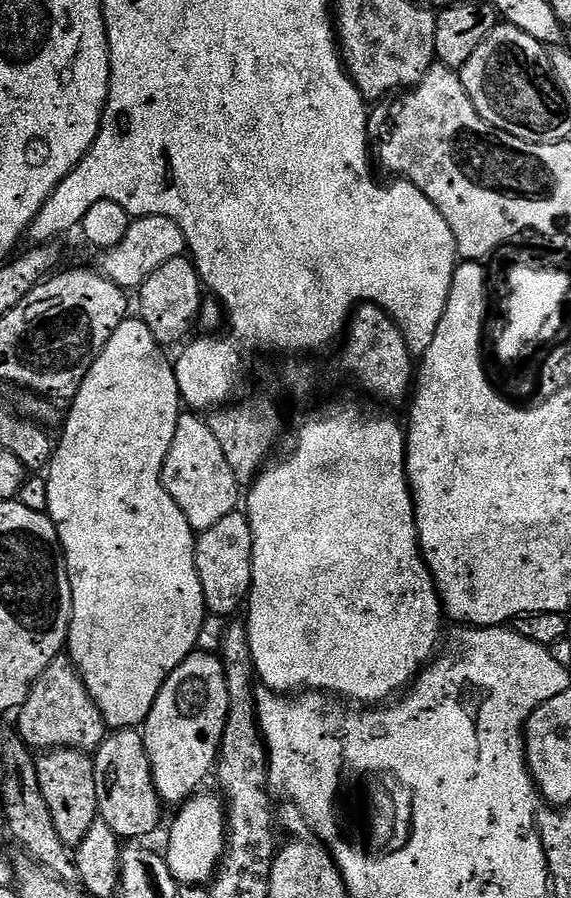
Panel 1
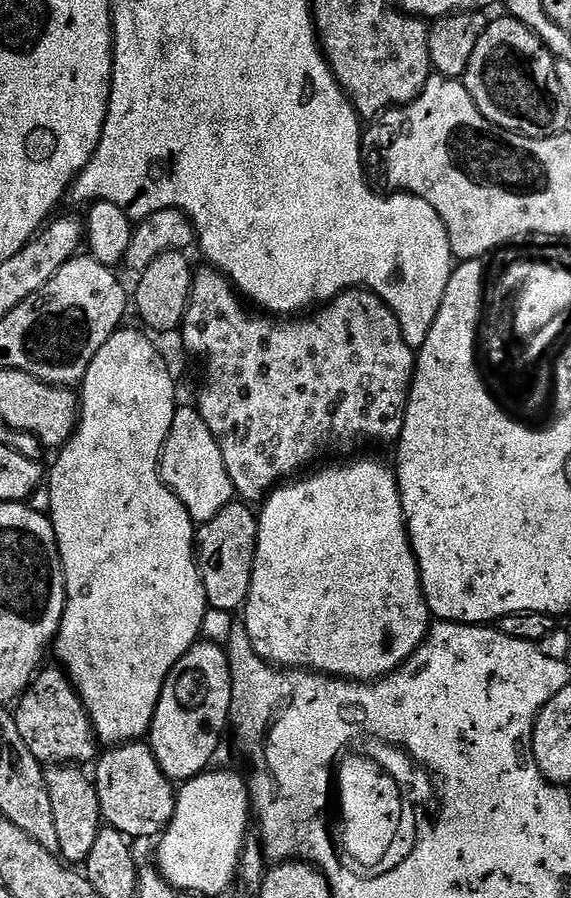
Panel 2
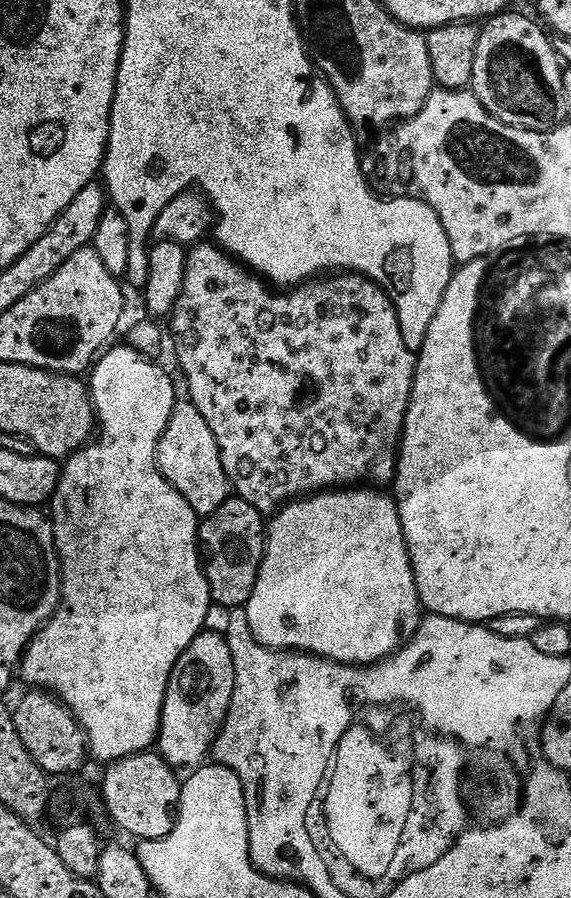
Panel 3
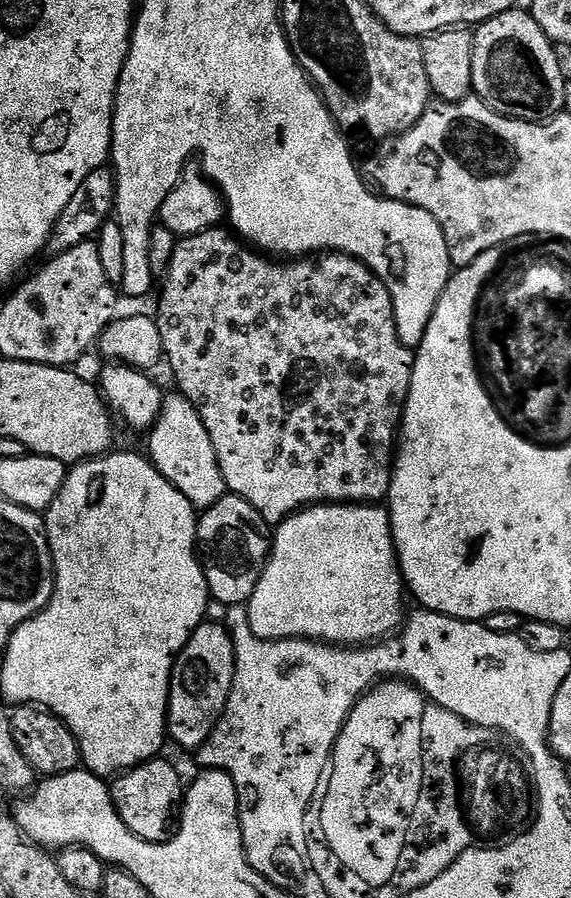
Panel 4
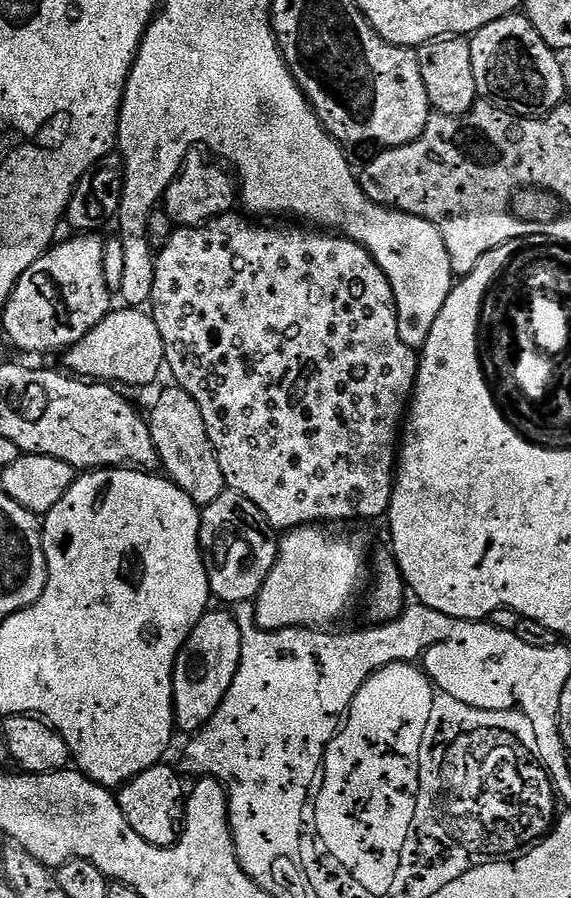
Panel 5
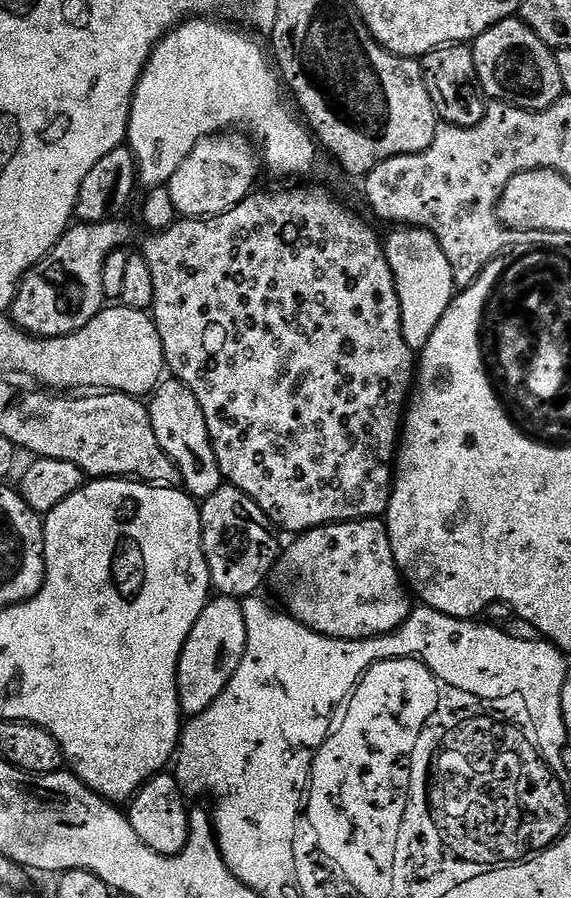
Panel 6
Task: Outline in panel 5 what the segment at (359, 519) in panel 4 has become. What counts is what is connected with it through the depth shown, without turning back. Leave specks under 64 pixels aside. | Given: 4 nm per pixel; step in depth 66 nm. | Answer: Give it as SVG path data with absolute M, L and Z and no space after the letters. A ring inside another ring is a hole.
M327 527L293 528L285 540L283 537L279 541L276 564L254 601L260 628L273 632L283 628L332 626L355 602L356 595L365 591L370 556L354 537L335 536L324 528Z

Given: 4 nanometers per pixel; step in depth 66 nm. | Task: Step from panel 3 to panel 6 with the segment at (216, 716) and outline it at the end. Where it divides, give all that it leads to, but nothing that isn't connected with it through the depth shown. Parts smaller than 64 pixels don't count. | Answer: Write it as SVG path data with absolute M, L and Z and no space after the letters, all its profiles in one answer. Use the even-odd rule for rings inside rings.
M222 595L209 599L202 614L198 614L198 622L194 622L190 630L190 638L186 638L186 646L176 671L180 711L185 717L202 714L216 701L218 694L226 690L230 678L234 678L234 670L238 670L246 654L247 637L243 603L239 599Z

